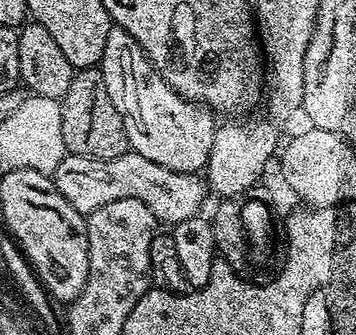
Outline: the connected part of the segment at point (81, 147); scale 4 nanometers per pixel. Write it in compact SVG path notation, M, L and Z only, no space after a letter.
M99 66L79 68L72 76L70 89L66 89L59 104L62 113L62 141L67 154L91 159L113 159L129 151L126 125L114 101L110 101L110 93L106 93L106 81Z

